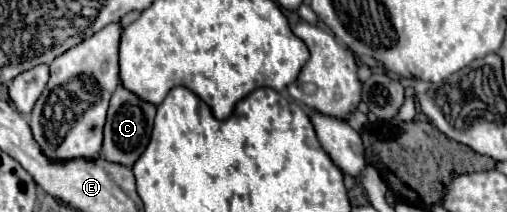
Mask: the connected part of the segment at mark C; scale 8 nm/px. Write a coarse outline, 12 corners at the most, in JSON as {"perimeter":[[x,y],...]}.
{"perimeter":[[119,86],[103,158],[131,168],[145,152],[155,106]]}

